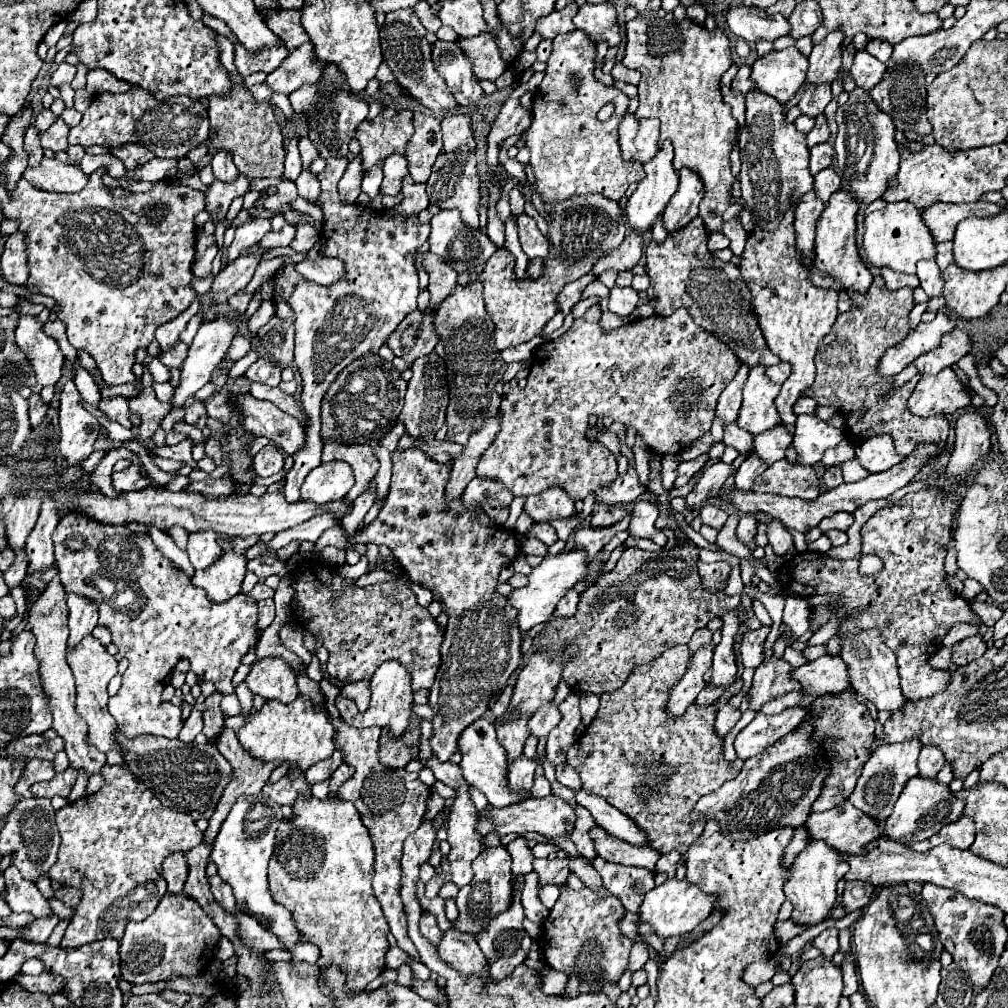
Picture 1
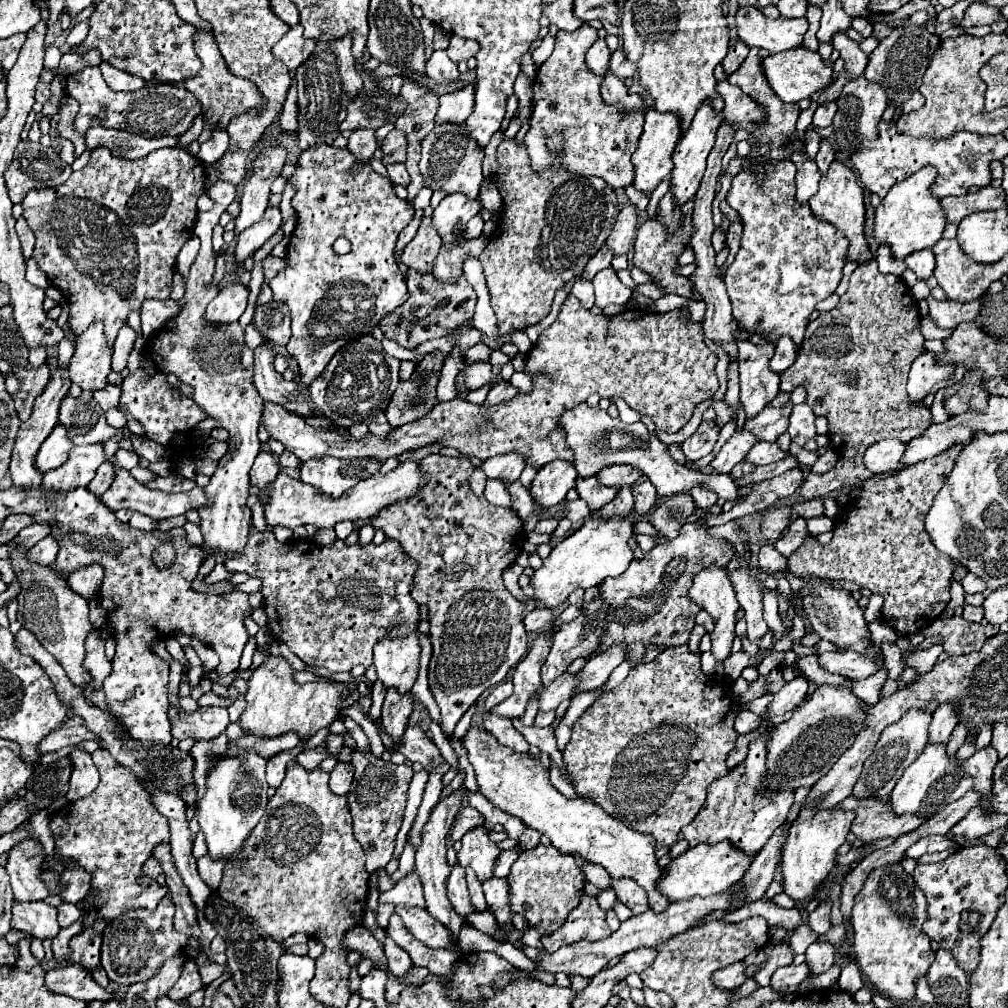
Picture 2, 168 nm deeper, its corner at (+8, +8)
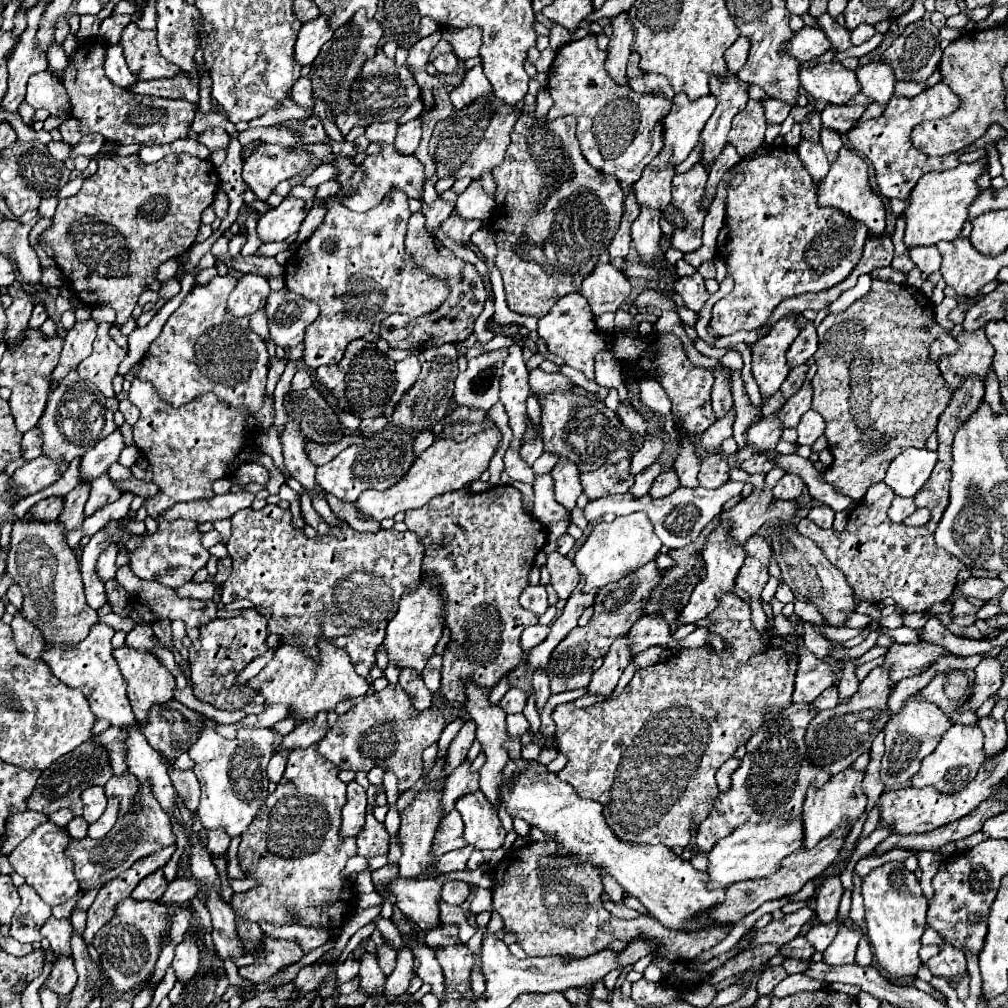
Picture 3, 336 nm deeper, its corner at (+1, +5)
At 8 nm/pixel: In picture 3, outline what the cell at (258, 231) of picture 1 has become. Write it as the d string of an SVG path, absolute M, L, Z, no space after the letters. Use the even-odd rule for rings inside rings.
M262 143L246 161L244 161L244 181L256 193L260 201L266 201L268 195L280 181L300 175L310 163L310 153L302 147L284 147L284 145L266 145Z

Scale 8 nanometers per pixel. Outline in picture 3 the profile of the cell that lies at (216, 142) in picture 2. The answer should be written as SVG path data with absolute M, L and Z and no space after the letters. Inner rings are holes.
M214 127L214 129L206 129L204 133L200 133L198 141L206 145L210 151L216 151L216 149L226 149L230 137L222 127Z

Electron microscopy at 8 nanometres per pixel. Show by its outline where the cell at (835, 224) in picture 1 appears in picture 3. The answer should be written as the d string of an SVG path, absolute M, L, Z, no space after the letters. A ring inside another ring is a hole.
M842 147L838 151L838 159L830 165L828 175L820 183L818 203L824 205L824 207L826 205L828 207L836 207L836 209L844 211L848 217L866 223L868 229L870 229L870 235L884 233L884 227L886 227L884 205L882 205L880 197L870 187L870 181L868 181L868 163L854 149Z

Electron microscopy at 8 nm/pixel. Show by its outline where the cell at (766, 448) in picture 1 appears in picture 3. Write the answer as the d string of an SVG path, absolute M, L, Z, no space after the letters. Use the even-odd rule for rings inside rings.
M804 381L804 385L800 387L800 391L796 395L792 395L782 411L780 411L780 421L784 427L796 427L800 417L812 407L812 387L810 381Z

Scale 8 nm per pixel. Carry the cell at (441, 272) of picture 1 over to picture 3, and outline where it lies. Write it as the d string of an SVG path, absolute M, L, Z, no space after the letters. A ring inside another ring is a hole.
M436 199L432 205L422 203L422 211L424 211L424 217L426 217L428 233L434 233L442 225L442 221L448 217L448 213L452 213L452 209L454 209L454 205L446 203L442 199Z

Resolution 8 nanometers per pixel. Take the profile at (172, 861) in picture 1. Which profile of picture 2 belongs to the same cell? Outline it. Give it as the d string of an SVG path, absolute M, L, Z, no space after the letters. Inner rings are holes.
M149 858L147 862L145 862L145 866L143 866L143 870L145 870L145 874L149 874L153 880L157 880L159 884L163 884L165 882L165 874L163 874L163 868L161 868L161 862L157 860L157 858Z

